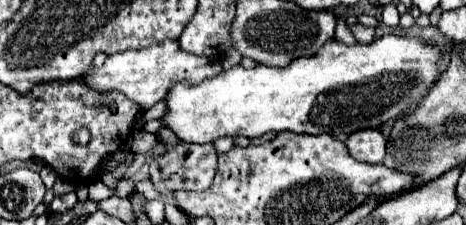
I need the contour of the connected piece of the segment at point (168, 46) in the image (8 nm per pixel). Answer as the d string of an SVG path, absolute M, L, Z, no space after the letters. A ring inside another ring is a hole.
M164 41L158 45L152 45L148 49L132 49L132 51L122 51L122 53L114 53L108 55L106 63L96 69L90 67L84 77L82 83L98 93L110 93L110 91L120 91L124 93L130 101L134 101L136 105L140 105L142 109L150 109L154 107L158 101L162 101L168 91L178 85L198 85L204 79L216 77L220 73L220 61L212 61L206 57L196 57L190 53L180 51L176 41Z

